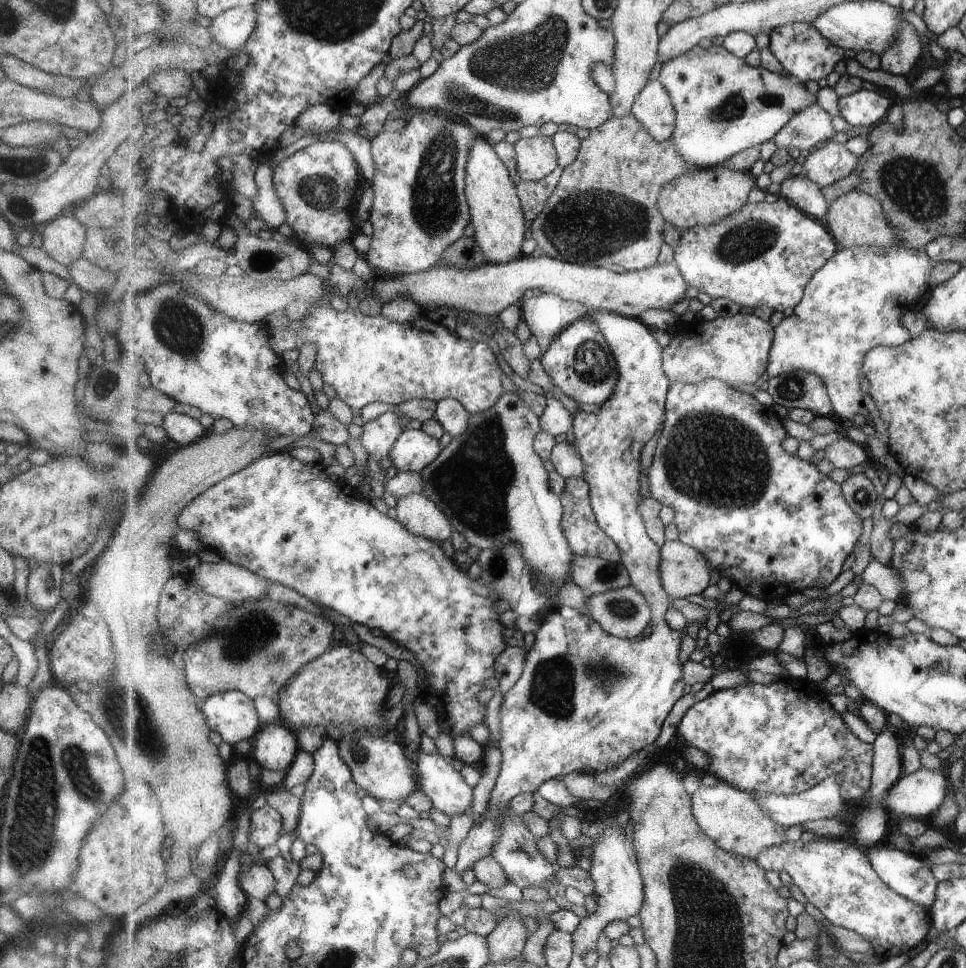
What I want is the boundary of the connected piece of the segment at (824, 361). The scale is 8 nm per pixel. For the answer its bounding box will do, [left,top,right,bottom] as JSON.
[766,245,936,431]

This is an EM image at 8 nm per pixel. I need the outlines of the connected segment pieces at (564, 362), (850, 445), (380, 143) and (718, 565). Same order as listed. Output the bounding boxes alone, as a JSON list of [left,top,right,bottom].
[[541,316,620,406],[824,436,871,468],[363,111,477,276],[647,379,863,603]]

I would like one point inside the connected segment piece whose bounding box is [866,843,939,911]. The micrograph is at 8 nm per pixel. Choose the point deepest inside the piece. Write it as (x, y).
(905, 872)

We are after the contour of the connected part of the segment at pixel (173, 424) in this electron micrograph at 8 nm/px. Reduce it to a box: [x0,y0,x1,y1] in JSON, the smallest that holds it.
[158,413,208,447]

